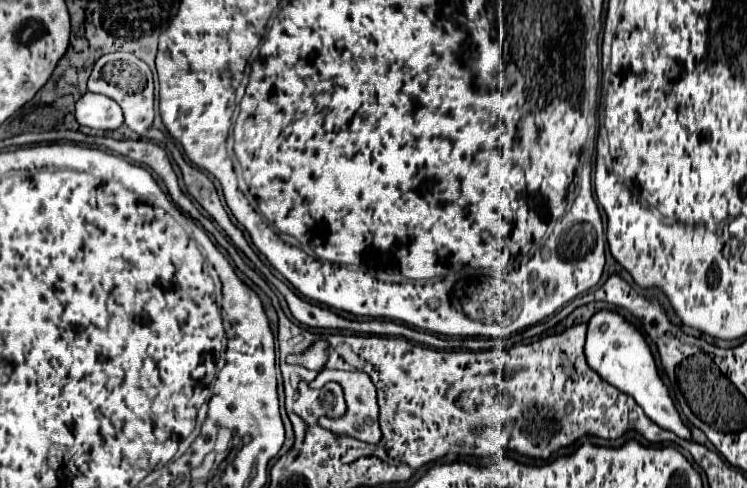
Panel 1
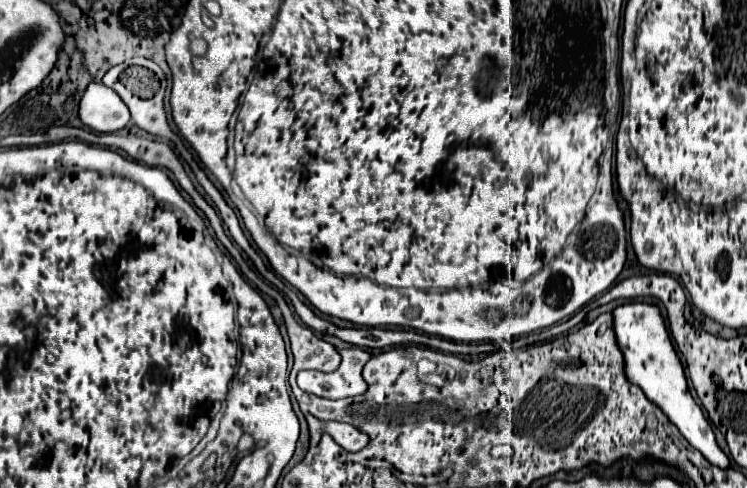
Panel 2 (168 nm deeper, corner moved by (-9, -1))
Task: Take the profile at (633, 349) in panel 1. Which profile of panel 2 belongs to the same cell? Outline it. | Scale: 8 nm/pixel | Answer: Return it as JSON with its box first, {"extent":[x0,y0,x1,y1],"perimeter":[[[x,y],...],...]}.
{"extent":[613,303,731,469],"perimeter":[[[647,303],[621,305],[613,311],[613,327],[615,327],[617,343],[619,343],[623,359],[625,359],[625,375],[627,375],[629,383],[641,387],[645,397],[649,397],[649,401],[655,403],[669,417],[669,421],[681,431],[681,435],[695,449],[699,449],[707,457],[709,463],[713,463],[721,469],[727,469],[731,463],[729,463],[727,455],[719,449],[709,421],[705,419],[701,407],[695,403],[695,399],[691,397],[691,393],[687,389],[681,361],[673,349],[673,343],[669,339],[669,333],[665,329],[659,309],[655,305],[647,305]]]}

